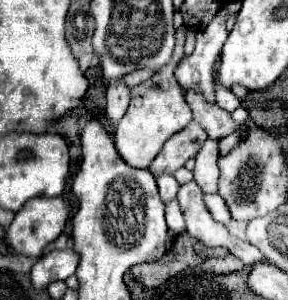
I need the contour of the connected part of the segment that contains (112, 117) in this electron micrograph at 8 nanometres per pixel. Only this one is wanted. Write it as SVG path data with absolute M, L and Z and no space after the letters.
M120 79L120 81L110 81L108 91L106 91L106 119L110 125L116 125L130 103L130 87Z

